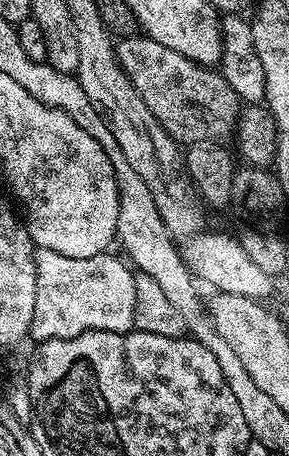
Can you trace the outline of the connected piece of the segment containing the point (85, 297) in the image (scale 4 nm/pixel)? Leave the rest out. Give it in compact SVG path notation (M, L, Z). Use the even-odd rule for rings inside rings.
M35 249L36 298L29 331L29 337L34 338L35 343L47 342L50 338L80 336L86 330L125 333L133 327L135 271L121 257L113 258L112 255L107 252L77 258L60 256L60 252L51 250Z

